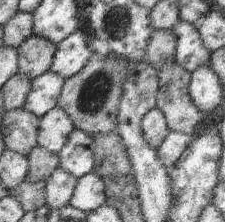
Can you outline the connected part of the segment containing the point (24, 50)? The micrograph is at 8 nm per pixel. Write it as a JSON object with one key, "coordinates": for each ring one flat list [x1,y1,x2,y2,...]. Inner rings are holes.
{"coordinates":[[32,35,16,51,19,75,32,81,51,69,57,47,45,38]]}

